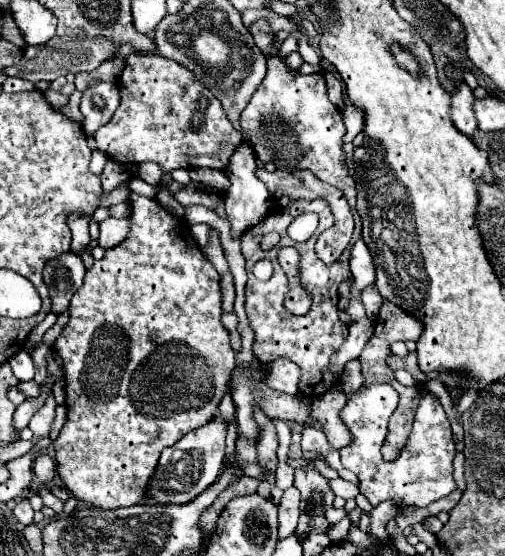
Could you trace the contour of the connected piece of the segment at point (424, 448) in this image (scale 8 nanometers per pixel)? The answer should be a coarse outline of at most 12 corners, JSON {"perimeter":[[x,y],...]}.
{"perimeter":[[370,385],[340,411],[352,443],[342,465],[370,505],[428,507],[456,489],[454,441],[420,389],[408,445],[380,453]]}

